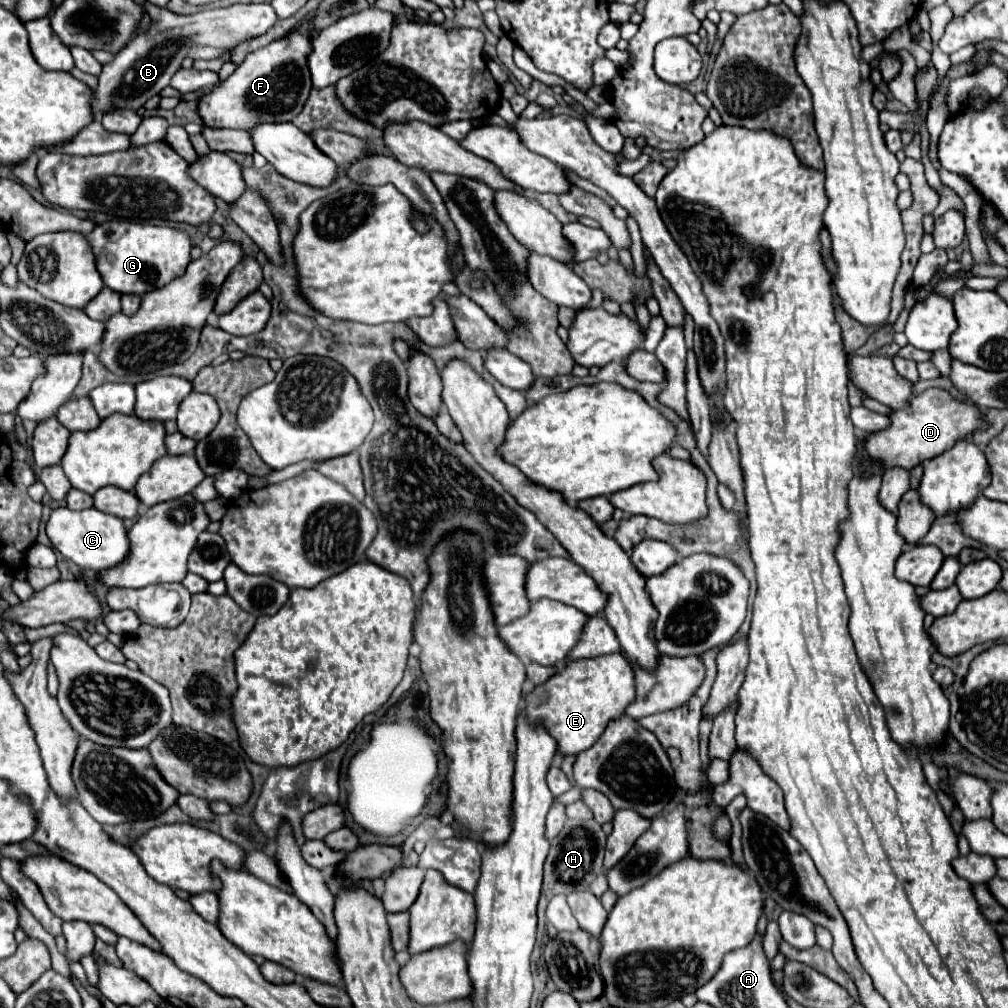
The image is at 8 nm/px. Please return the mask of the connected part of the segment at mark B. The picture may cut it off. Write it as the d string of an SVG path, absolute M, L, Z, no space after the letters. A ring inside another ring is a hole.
M149 2L143 4L151 16L151 24L141 36L133 38L115 60L103 66L99 74L99 86L95 88L93 110L107 112L109 108L131 108L137 110L151 96L159 94L165 86L169 86L173 74L181 68L183 58L187 56L187 48L193 44L209 44L213 48L235 48L243 42L249 42L261 34L265 34L275 24L275 10L271 4L233 4L227 8L201 10L197 14L173 14L167 8L157 8ZM107 96L115 98L117 104L107 104Z

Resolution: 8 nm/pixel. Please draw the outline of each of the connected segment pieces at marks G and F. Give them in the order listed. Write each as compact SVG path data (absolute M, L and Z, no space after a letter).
M109 220L99 226L87 240L93 248L97 270L103 278L103 284L111 290L137 290L131 294L143 296L151 290L163 288L171 280L185 274L187 264L191 262L191 242L189 236L181 230L169 226L156 226L144 220Z
M307 18L283 38L247 54L221 86L199 98L199 116L205 120L205 126L247 130L261 122L291 122L301 112L313 88L307 64L307 54L313 50L311 42L313 36L309 36Z

